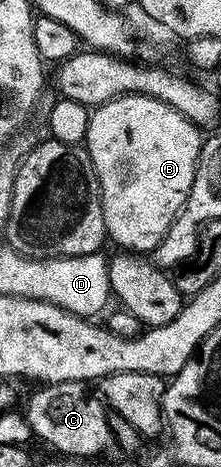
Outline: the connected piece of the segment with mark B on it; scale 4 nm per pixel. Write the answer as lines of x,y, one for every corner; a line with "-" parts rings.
118,95
115,99
109,99
106,103
102,103
99,107
93,108
90,111
90,120
88,121
84,146
90,155
90,160
94,166
94,173
98,176
98,189
102,192
104,225
106,226
106,234
111,244
114,242
118,249
126,253
150,253
153,252
156,245
160,245
160,241
168,233
172,221
182,212
184,201
192,189
192,181
196,177
196,169
198,168
198,154
201,153
204,142
203,132
200,133
198,131
201,130
191,123
189,119
184,118
176,109
172,109
167,103
147,95

